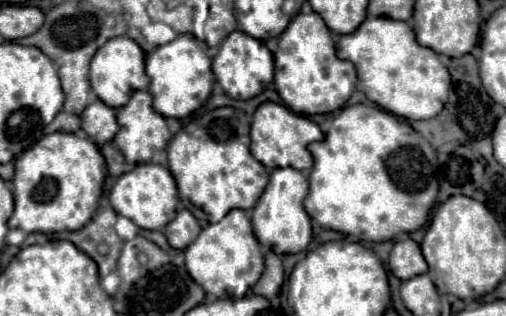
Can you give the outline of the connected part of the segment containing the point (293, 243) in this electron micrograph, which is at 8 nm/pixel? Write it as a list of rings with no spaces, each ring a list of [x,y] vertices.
[[[292,167],[274,169],[274,173],[270,175],[270,183],[264,189],[262,197],[258,199],[252,213],[254,235],[262,245],[274,249],[278,255],[300,253],[308,247],[312,239],[312,225],[310,225],[308,213],[302,207],[306,193],[308,193],[308,179],[298,169],[292,169]]]

